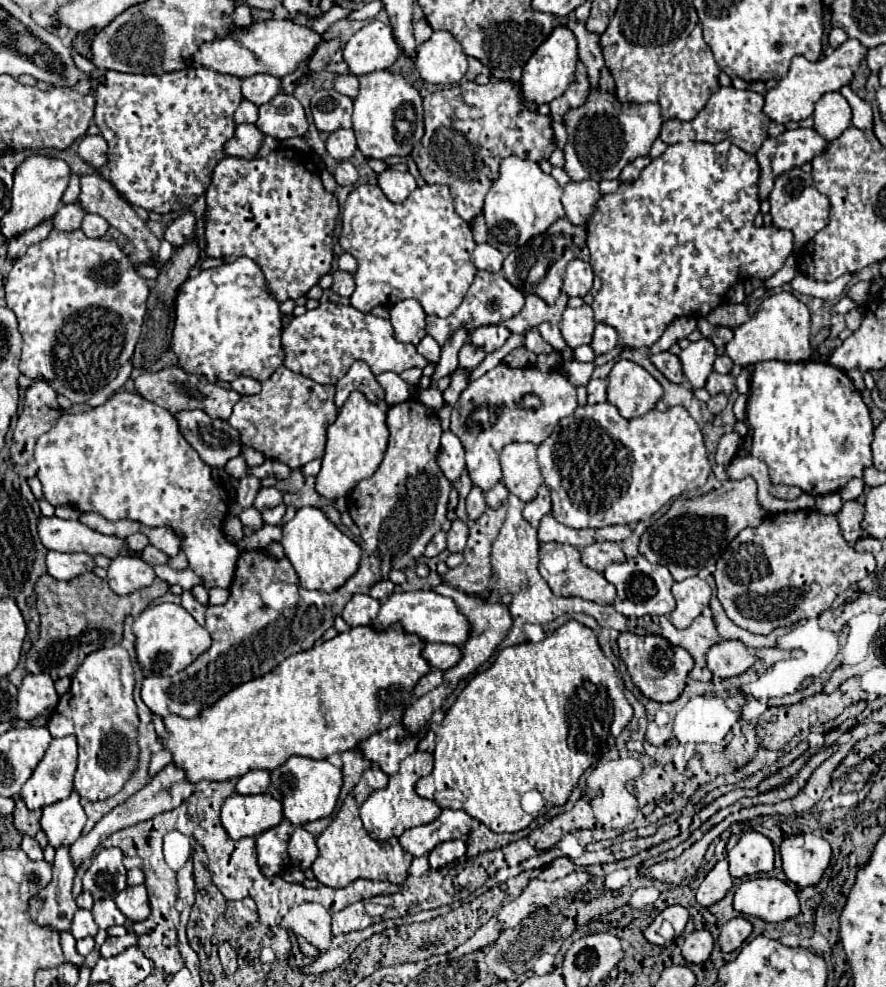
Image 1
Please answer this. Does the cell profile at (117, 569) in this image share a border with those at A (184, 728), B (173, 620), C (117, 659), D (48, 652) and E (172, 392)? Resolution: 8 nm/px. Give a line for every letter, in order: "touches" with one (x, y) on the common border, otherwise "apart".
A: apart
B: apart
C: apart
D: touches (130, 592)
E: apart

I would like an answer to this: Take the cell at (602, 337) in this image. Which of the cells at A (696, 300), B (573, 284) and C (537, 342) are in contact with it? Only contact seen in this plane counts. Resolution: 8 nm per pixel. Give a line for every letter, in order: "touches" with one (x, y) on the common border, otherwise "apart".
A: touches (613, 328)
B: apart
C: apart

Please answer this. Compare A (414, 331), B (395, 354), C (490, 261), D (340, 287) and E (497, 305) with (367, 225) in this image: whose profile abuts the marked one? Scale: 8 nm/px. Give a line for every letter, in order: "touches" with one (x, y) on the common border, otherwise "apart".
A: touches (411, 298)
B: touches (359, 310)
C: touches (471, 259)
D: touches (354, 286)
E: touches (459, 303)

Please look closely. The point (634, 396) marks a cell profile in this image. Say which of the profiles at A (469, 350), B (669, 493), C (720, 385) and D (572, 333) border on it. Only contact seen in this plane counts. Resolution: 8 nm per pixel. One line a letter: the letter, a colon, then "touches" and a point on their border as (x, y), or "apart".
A: apart
B: touches (624, 416)
C: apart
D: apart

